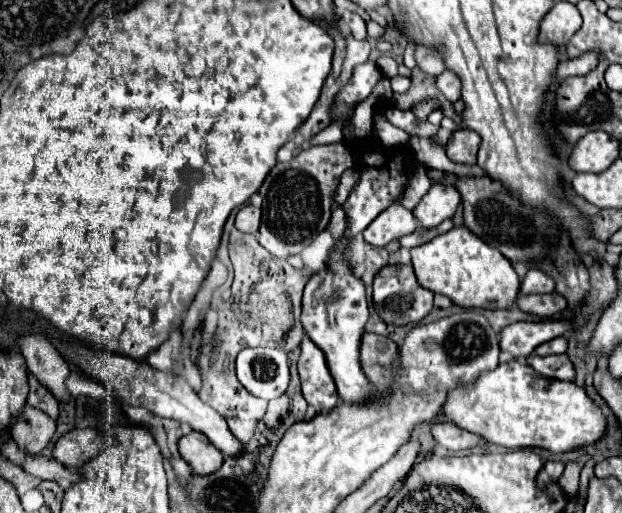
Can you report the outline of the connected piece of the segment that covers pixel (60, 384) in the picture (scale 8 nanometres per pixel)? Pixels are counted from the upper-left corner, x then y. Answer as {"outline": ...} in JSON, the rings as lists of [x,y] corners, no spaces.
{"outline":[[[23,335],[17,339],[21,353],[27,361],[29,371],[63,403],[69,397],[65,379],[69,375],[69,365],[59,355],[59,351],[43,335]]]}

